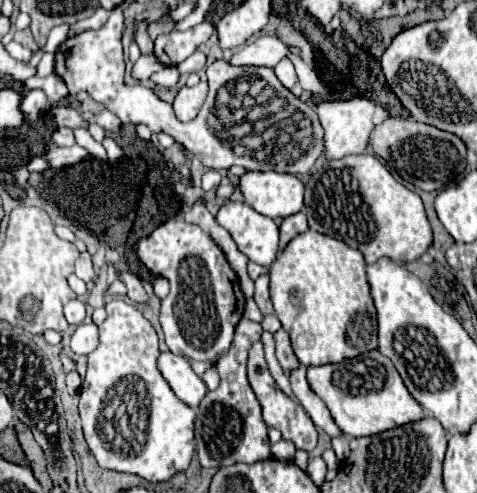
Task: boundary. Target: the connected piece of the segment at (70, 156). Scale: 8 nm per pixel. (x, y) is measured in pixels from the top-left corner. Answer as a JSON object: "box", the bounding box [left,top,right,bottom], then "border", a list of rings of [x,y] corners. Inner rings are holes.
{"box":[45,146,89,168],"border":[[[51,146],[45,152],[45,158],[51,162],[51,168],[61,168],[61,166],[71,166],[75,162],[81,162],[89,156],[89,152],[81,146],[71,146],[71,148],[59,148],[59,146]]]}

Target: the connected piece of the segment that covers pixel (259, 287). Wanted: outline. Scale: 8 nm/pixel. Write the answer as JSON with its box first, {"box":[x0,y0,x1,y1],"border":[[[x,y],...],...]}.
{"box":[255,274,273,314],"border":[[[261,274],[255,280],[255,302],[263,314],[273,314],[273,304],[269,296],[269,274]]]}

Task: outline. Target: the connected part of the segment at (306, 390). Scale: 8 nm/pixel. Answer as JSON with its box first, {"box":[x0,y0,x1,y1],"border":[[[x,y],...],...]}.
{"box":[289,366,343,438],"border":[[[299,366],[295,372],[291,372],[289,382],[291,382],[293,394],[303,404],[303,408],[307,410],[315,426],[322,428],[331,438],[343,436],[343,432],[327,410],[325,402],[309,388],[305,378],[305,366]]]}

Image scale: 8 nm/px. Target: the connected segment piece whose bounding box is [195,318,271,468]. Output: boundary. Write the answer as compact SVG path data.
M247 318L239 320L229 352L217 362L221 384L217 390L207 392L207 396L199 404L195 420L195 440L203 468L223 468L237 462L253 464L271 456L267 424L261 418L261 404L245 378L249 348L261 338L261 332L261 324Z

